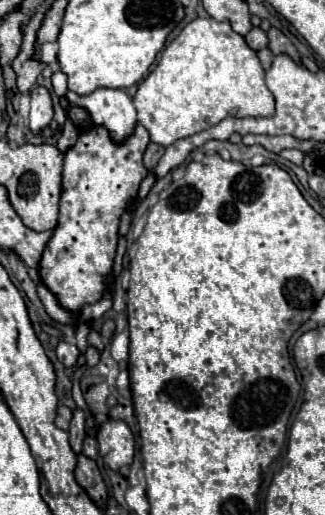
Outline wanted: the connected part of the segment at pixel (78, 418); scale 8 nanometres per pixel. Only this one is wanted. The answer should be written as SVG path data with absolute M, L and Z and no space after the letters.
M76 408L74 414L72 414L68 434L70 434L70 446L72 446L72 450L76 454L80 454L82 452L82 440L86 436L86 430L84 430L84 412L80 408Z

